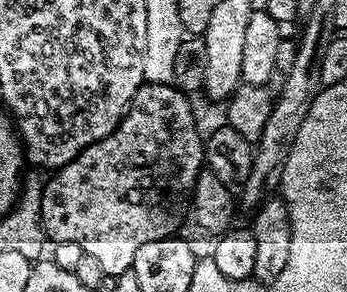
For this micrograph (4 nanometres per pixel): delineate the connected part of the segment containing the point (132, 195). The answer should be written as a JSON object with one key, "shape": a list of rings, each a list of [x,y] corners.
{"shape":[[[145,82],[135,92],[131,104],[125,109],[125,114],[121,118],[121,123],[114,128],[103,140],[83,148],[75,160],[71,160],[65,166],[52,171],[51,180],[44,183],[42,192],[42,228],[45,230],[45,237],[50,243],[70,242],[79,244],[87,256],[95,256],[99,260],[100,267],[105,276],[116,276],[132,270],[135,260],[135,251],[142,244],[147,244],[150,240],[163,240],[174,237],[181,226],[181,221],[187,218],[187,211],[191,206],[191,195],[195,180],[201,175],[203,169],[203,138],[197,135],[197,122],[193,119],[193,106],[190,95],[178,90],[176,86],[165,82]]]}

